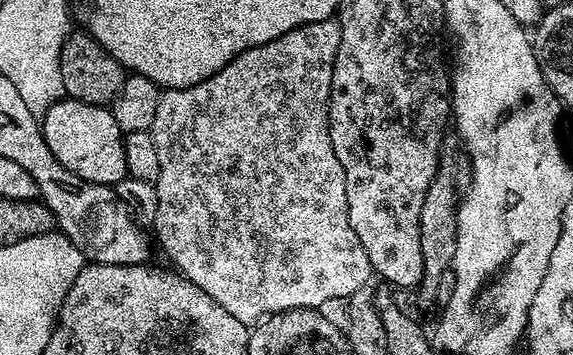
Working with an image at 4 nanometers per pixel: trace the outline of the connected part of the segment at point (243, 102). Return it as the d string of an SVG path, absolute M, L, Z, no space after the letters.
M337 19L305 24L296 30L288 30L288 34L280 34L280 38L272 38L272 42L264 42L264 46L244 50L232 58L228 66L212 74L212 78L196 86L167 88L158 98L156 116L149 131L156 142L156 154L160 162L156 181L156 222L152 226L157 247L159 244L166 251L167 258L175 264L171 265L181 275L200 286L208 298L220 302L220 306L224 306L232 318L240 318L240 322L247 326L254 326L275 312L290 311L293 308L319 309L328 299L347 299L356 290L371 283L372 269L368 254L364 254L364 246L360 246L360 238L356 238L356 230L352 230L352 222L348 218L344 166L340 166L340 158L336 158L336 150L332 150L330 137L330 87L341 37L342 27L338 25Z

